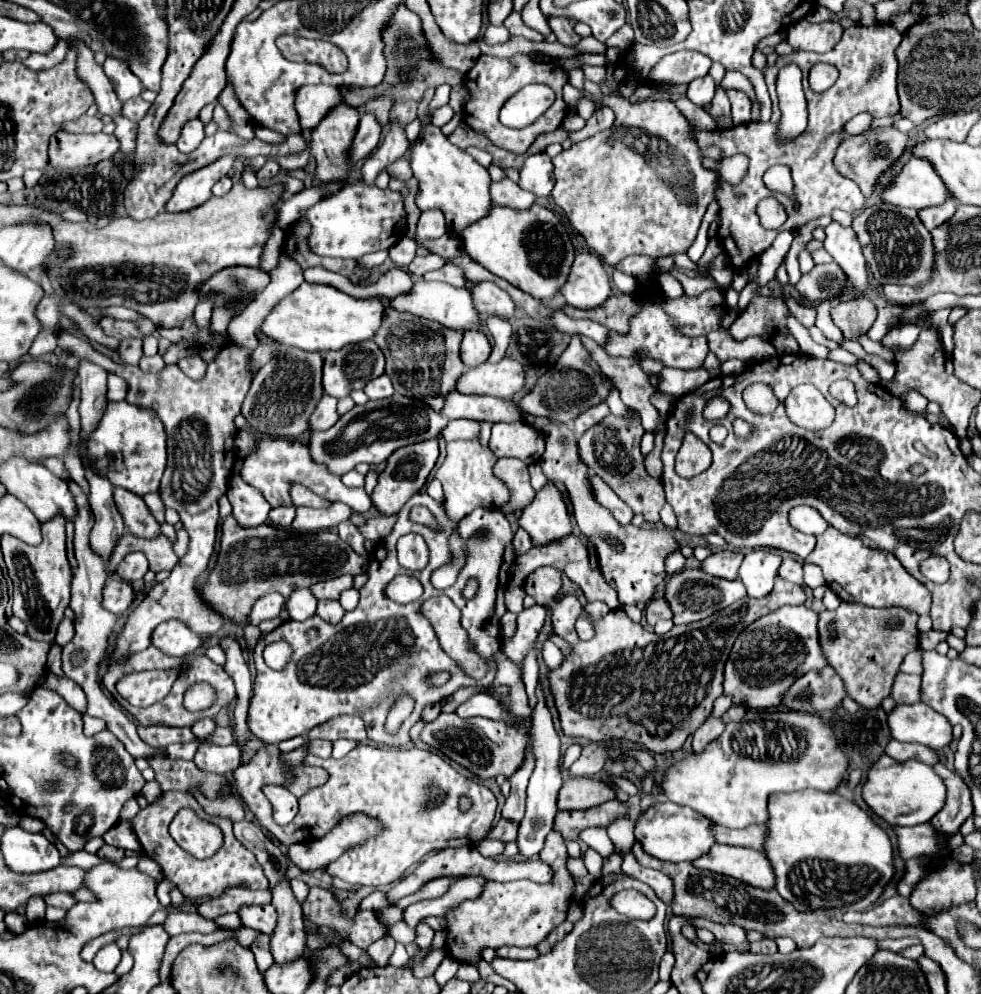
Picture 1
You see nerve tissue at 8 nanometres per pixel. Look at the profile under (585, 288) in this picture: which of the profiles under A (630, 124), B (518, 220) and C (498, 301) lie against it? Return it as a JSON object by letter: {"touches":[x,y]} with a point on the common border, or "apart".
{"A":{"touches":[602,260]},"B":{"touches":[569,273]},"C":"apart"}

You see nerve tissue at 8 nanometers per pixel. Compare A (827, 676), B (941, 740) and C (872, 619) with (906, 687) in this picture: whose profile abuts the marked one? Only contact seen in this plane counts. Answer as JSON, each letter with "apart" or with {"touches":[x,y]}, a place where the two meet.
{"A":"apart","B":{"touches":[909,703]},"C":{"touches":[892,684]}}

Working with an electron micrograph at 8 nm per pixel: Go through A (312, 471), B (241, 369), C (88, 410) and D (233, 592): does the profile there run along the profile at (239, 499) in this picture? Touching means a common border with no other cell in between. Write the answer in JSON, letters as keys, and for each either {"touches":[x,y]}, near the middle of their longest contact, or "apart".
{"A":{"touches":[255,488]},"B":{"touches":[227,484]},"C":"apart","D":{"touches":[246,526]}}

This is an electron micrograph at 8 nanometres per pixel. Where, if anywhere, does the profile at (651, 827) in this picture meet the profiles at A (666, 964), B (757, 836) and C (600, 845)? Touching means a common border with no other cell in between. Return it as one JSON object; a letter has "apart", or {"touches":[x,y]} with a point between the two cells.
{"A":"apart","B":{"touches":[713,835]},"C":"apart"}

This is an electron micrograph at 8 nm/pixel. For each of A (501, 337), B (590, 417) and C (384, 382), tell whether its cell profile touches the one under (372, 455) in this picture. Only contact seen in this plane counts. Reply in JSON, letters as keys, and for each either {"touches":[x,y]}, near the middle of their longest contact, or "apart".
{"A":"apart","B":"apart","C":{"touches":[381,398]}}

